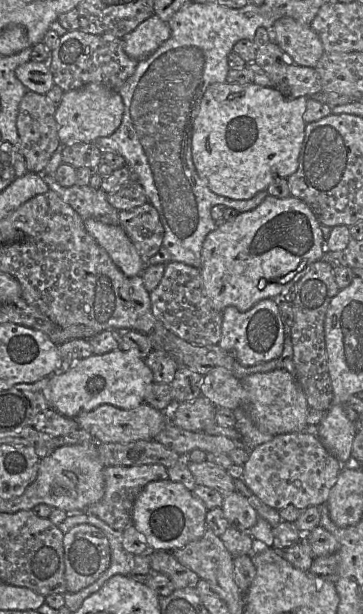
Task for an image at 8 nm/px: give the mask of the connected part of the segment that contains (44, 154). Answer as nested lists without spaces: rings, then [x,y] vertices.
[[[27,91],[20,102],[16,121],[19,135],[17,149],[24,156],[27,170],[30,172],[42,173],[53,153],[62,145],[55,119],[56,107],[46,95],[32,91]]]

